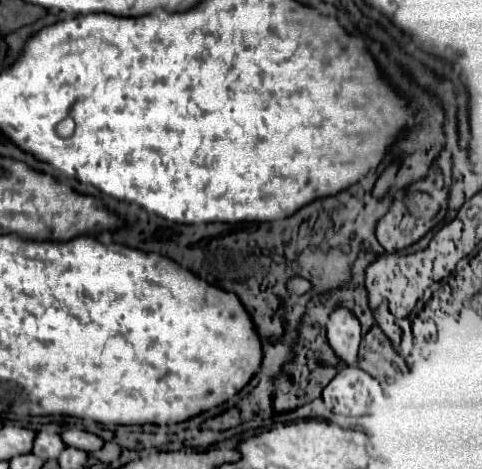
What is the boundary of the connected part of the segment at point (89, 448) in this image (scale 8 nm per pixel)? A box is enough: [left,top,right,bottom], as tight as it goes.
[61,430,103,452]

